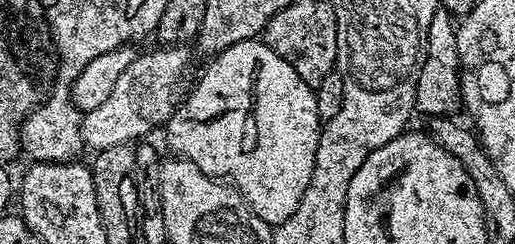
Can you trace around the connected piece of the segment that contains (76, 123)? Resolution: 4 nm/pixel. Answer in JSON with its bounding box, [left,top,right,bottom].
[19,65,84,162]

